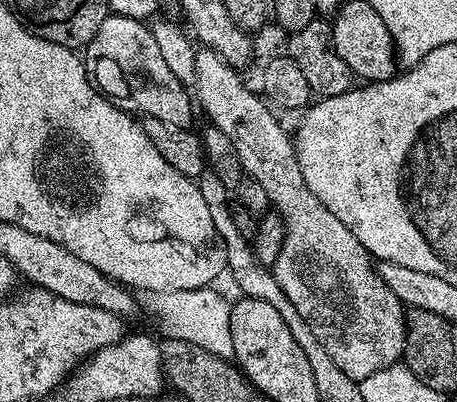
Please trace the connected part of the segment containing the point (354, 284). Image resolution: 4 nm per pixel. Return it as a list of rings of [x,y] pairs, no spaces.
[[[200,48],[195,57],[196,81],[193,89],[197,94],[198,108],[200,105],[207,112],[214,128],[229,137],[239,156],[242,172],[250,180],[261,183],[265,195],[269,195],[274,212],[283,217],[284,242],[273,266],[277,283],[345,375],[361,383],[369,375],[396,364],[404,356],[406,343],[407,319],[403,302],[379,278],[371,254],[365,247],[361,247],[357,235],[353,235],[353,231],[349,231],[349,227],[345,227],[345,223],[341,223],[341,219],[337,219],[337,215],[333,215],[333,211],[329,211],[325,203],[313,195],[313,191],[309,191],[297,163],[292,134],[283,130],[276,114],[270,113],[272,110],[268,102],[258,92],[255,94],[253,90],[246,89],[239,78],[242,76],[224,63],[213,50]]]

